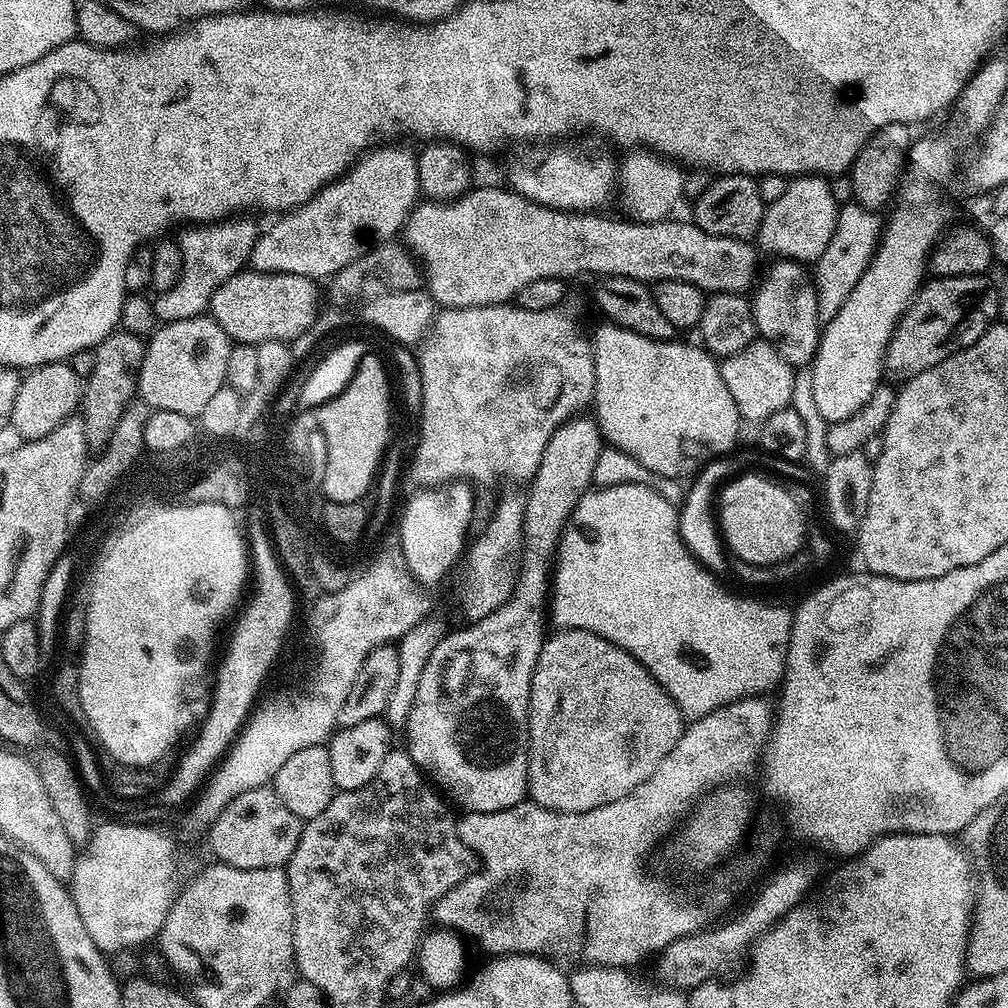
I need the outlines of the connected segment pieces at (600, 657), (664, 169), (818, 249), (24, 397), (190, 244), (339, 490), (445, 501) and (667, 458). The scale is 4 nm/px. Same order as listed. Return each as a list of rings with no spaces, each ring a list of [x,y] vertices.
[[[566,628],[556,630],[545,639],[542,650],[538,654],[536,669],[532,675],[532,685],[530,686],[530,702],[528,703],[528,796],[531,803],[558,810],[559,812],[585,812],[586,810],[598,810],[598,806],[606,806],[606,802],[618,802],[618,798],[626,798],[634,786],[642,786],[654,770],[658,770],[658,762],[674,750],[674,742],[684,735],[686,721],[683,714],[680,713],[679,706],[666,694],[663,686],[657,682],[653,676],[648,673],[646,666],[638,662],[626,650],[622,650],[616,644],[606,642],[593,632],[586,630],[574,630]]]
[[[638,148],[627,153],[628,156],[618,164],[618,200],[625,217],[635,220],[637,224],[653,224],[659,220],[667,220],[685,195],[684,182],[686,172],[675,160],[661,156],[646,148]]]
[[[809,174],[789,179],[782,198],[764,209],[758,233],[759,247],[764,247],[769,257],[811,265],[822,258],[833,237],[837,209],[831,183],[825,177]]]
[[[71,363],[43,364],[23,373],[18,398],[14,402],[14,414],[10,425],[11,431],[20,435],[21,441],[46,438],[64,420],[73,419],[72,412],[81,407],[84,398],[85,381],[74,374]]]
[[[229,218],[210,224],[188,226],[178,236],[178,243],[184,261],[182,262],[182,278],[170,286],[170,290],[159,293],[152,300],[157,321],[169,324],[182,322],[186,318],[203,316],[209,311],[214,290],[222,286],[234,274],[238,274],[251,261],[254,242],[258,235],[258,227],[248,218]]]
[[[373,352],[370,356],[364,356],[358,364],[354,376],[350,379],[349,385],[337,397],[315,409],[314,416],[320,423],[320,432],[324,435],[324,444],[322,440],[322,463],[324,466],[324,481],[328,483],[328,496],[336,496],[336,500],[353,500],[360,497],[360,492],[365,492],[368,488],[368,476],[374,474],[376,469],[376,456],[380,456],[382,445],[384,444],[384,424],[388,424],[388,384],[384,384],[384,367],[380,363],[380,356]]]
[[[449,481],[444,485],[430,486],[416,492],[406,506],[400,520],[400,544],[402,554],[408,566],[409,575],[415,577],[418,584],[432,588],[457,562],[465,551],[468,528],[474,514],[473,485],[469,481]]]
[[[611,322],[601,325],[592,345],[596,355],[594,419],[611,447],[630,454],[630,458],[638,458],[654,474],[677,478],[691,477],[711,460],[737,447],[742,417],[738,406],[734,406],[734,398],[730,398],[730,390],[726,390],[726,382],[722,382],[717,357],[707,348],[699,343],[683,344],[680,338],[651,340]]]

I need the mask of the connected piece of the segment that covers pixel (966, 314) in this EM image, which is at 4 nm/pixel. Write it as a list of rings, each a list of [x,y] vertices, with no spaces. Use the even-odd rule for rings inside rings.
[[[983,275],[979,276],[956,276],[932,278],[927,281],[917,292],[916,297],[908,305],[904,316],[898,322],[894,334],[888,343],[888,349],[884,355],[884,366],[887,375],[893,381],[903,382],[922,374],[922,370],[930,370],[930,366],[938,366],[950,354],[959,352],[960,349],[978,342],[982,334],[997,323],[1000,316],[1000,298],[998,295],[997,285],[991,284],[988,278]]]

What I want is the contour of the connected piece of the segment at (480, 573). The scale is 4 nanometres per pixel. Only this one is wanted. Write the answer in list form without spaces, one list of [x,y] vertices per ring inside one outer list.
[[[508,492],[496,504],[492,521],[484,528],[484,533],[471,541],[466,552],[468,577],[464,580],[464,620],[475,622],[486,618],[498,606],[502,606],[511,596],[514,581],[518,575],[518,561],[522,556],[524,539],[525,497],[516,492]]]

